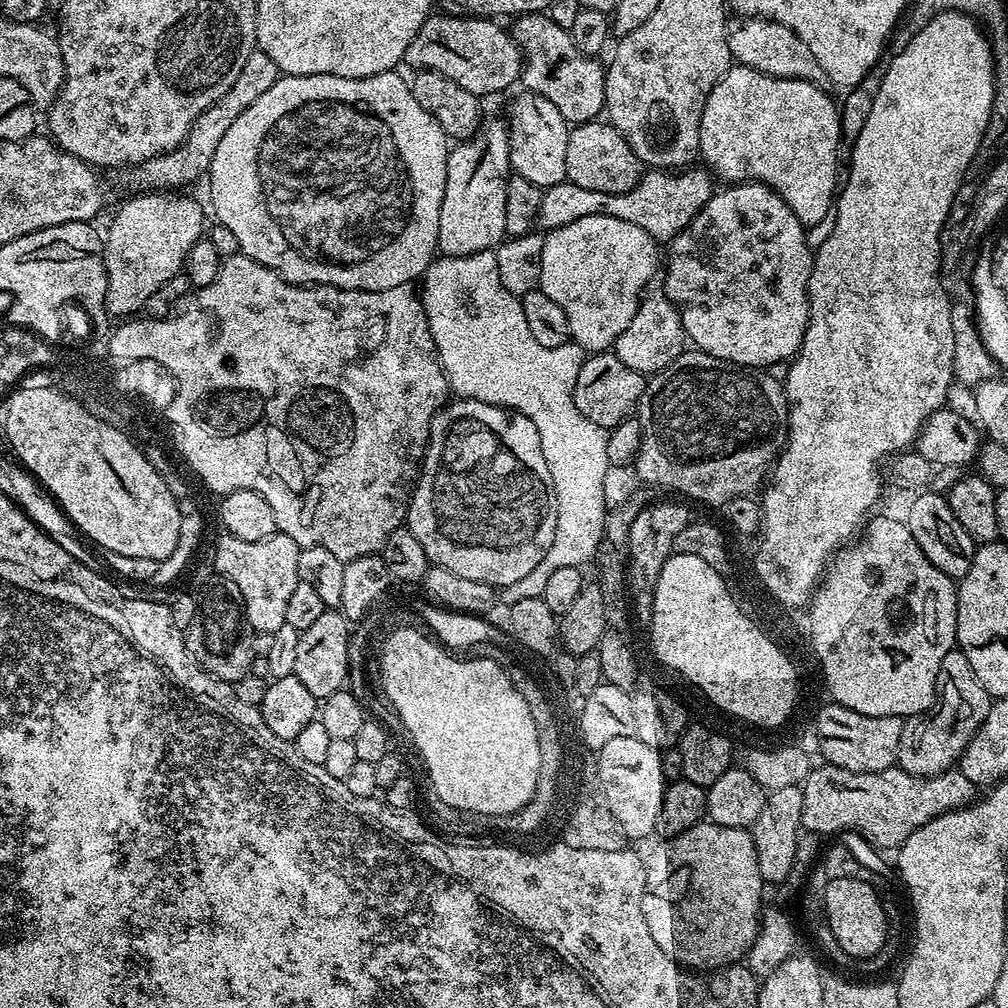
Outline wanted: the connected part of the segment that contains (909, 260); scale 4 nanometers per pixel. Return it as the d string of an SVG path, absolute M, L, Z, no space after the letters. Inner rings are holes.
M955 10L938 12L933 16L930 22L926 22L926 26L922 26L922 30L908 43L906 50L902 50L900 53L893 55L892 61L889 62L889 69L886 70L886 76L882 80L882 84L880 85L876 96L873 98L873 105L870 109L870 114L867 115L866 124L862 128L862 132L858 134L857 140L850 144L850 150L852 150L852 153L850 153L852 165L849 168L849 184L845 186L845 189L838 195L838 199L834 204L834 211L836 214L834 230L830 234L830 238L826 238L826 242L822 242L822 246L815 249L812 266L806 277L806 291L808 293L808 329L804 335L803 342L800 343L799 352L796 353L791 363L787 365L787 376L782 381L784 393L788 395L788 402L791 408L790 427L786 437L786 447L781 451L774 467L771 469L770 479L763 485L762 493L764 492L764 497L760 496L758 500L762 531L758 536L758 539L760 538L760 544L758 544L755 552L760 556L760 573L770 579L770 582L775 590L778 591L778 594L782 594L791 599L796 599L798 602L802 602L805 605L811 601L812 593L815 592L818 581L823 577L828 561L840 551L842 546L847 545L849 541L861 531L862 525L869 519L870 513L873 511L871 508L875 506L876 499L880 496L880 486L882 487L882 472L878 465L885 457L891 455L893 452L907 449L909 445L915 441L921 428L924 427L924 424L927 422L927 419L930 418L935 411L945 407L948 398L948 390L954 383L952 374L952 367L954 366L952 300L950 299L950 295L948 296L947 290L944 289L943 282L940 281L940 275L942 275L942 269L940 267L940 231L942 231L949 223L948 211L951 210L952 203L956 200L956 191L958 191L960 186L962 187L965 183L964 171L970 166L972 159L976 157L976 151L980 148L980 143L984 137L984 131L988 129L988 121L993 119L992 100L994 97L996 97L996 77L994 75L992 45L988 43L987 39L982 38L981 25L966 12L958 12Z

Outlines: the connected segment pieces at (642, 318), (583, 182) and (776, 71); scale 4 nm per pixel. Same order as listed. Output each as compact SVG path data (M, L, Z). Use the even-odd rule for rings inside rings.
M649 291L641 299L634 318L630 318L630 326L626 326L622 334L618 334L614 345L616 357L626 362L630 370L641 374L651 374L660 372L663 368L671 368L679 361L680 353L686 348L684 327L678 310L663 291L651 292Z
M600 123L578 124L569 131L566 142L567 179L578 186L586 186L586 190L602 190L606 194L628 192L642 175L640 160L618 129L611 123Z
M736 16L727 21L726 42L730 46L733 61L739 67L753 68L762 74L770 74L778 78L794 78L805 80L821 86L829 83L828 75L818 66L814 54L806 47L806 42L790 30L790 26L782 26L773 20L753 18L751 16Z

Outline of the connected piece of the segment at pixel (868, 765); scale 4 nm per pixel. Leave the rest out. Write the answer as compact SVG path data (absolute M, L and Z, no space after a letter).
M835 702L827 703L816 712L816 736L827 763L855 772L881 772L896 764L904 725L901 717L867 716Z

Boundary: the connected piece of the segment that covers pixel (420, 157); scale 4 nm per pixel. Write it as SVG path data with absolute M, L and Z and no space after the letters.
M393 70L391 72L379 72L376 76L363 76L362 78L342 78L330 74L281 75L280 79L274 82L274 86L270 86L270 90L266 90L266 94L262 94L262 98L258 98L254 102L254 106L246 106L246 110L242 110L242 114L238 114L234 126L230 126L230 130L226 130L222 142L218 142L218 150L214 150L214 158L212 165L208 167L206 181L208 180L208 192L212 195L212 208L216 211L217 217L215 219L222 226L228 227L234 234L239 251L243 255L256 260L262 266L274 269L282 279L291 280L293 284L332 284L335 288L356 288L360 292L377 292L378 290L390 290L390 286L411 285L423 277L438 252L438 214L442 210L442 194L446 192L446 162L450 151L450 138L442 130L442 126L438 126L436 119L426 110L422 110L422 106L418 106L414 94L410 94L407 79L403 75L400 77L398 73L399 71Z

